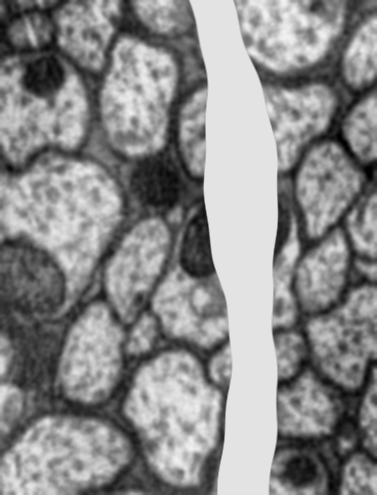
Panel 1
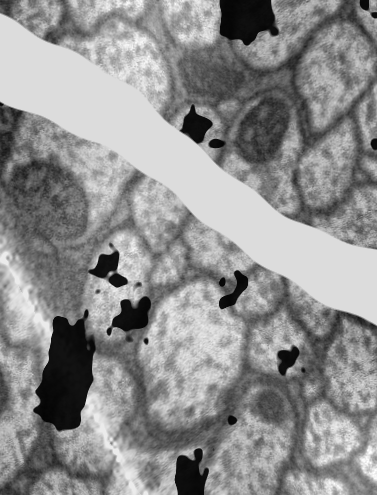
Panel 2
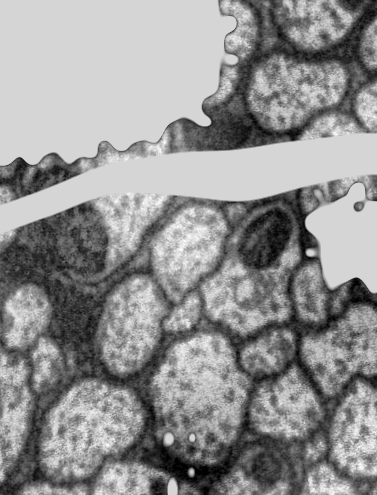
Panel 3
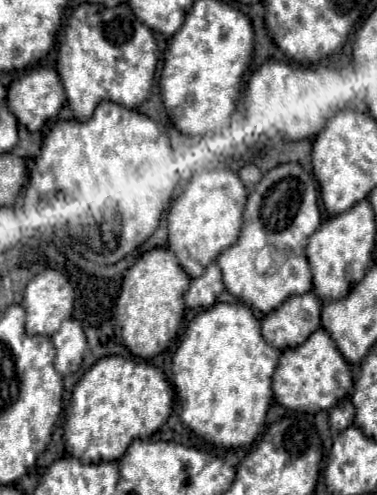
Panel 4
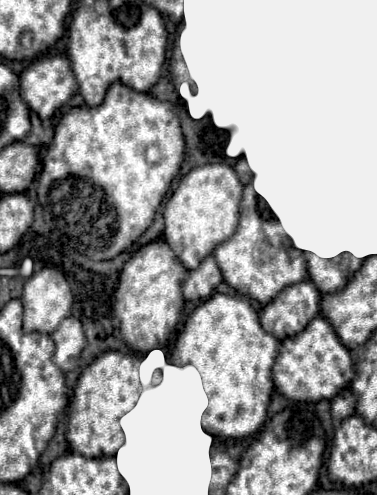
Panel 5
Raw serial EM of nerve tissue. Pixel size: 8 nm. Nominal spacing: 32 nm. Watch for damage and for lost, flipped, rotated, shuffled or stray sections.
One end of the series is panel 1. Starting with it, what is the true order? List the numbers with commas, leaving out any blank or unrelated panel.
1, 2, 3, 4, 5

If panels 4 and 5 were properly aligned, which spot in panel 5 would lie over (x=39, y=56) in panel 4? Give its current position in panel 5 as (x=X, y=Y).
(x=48, y=43)

